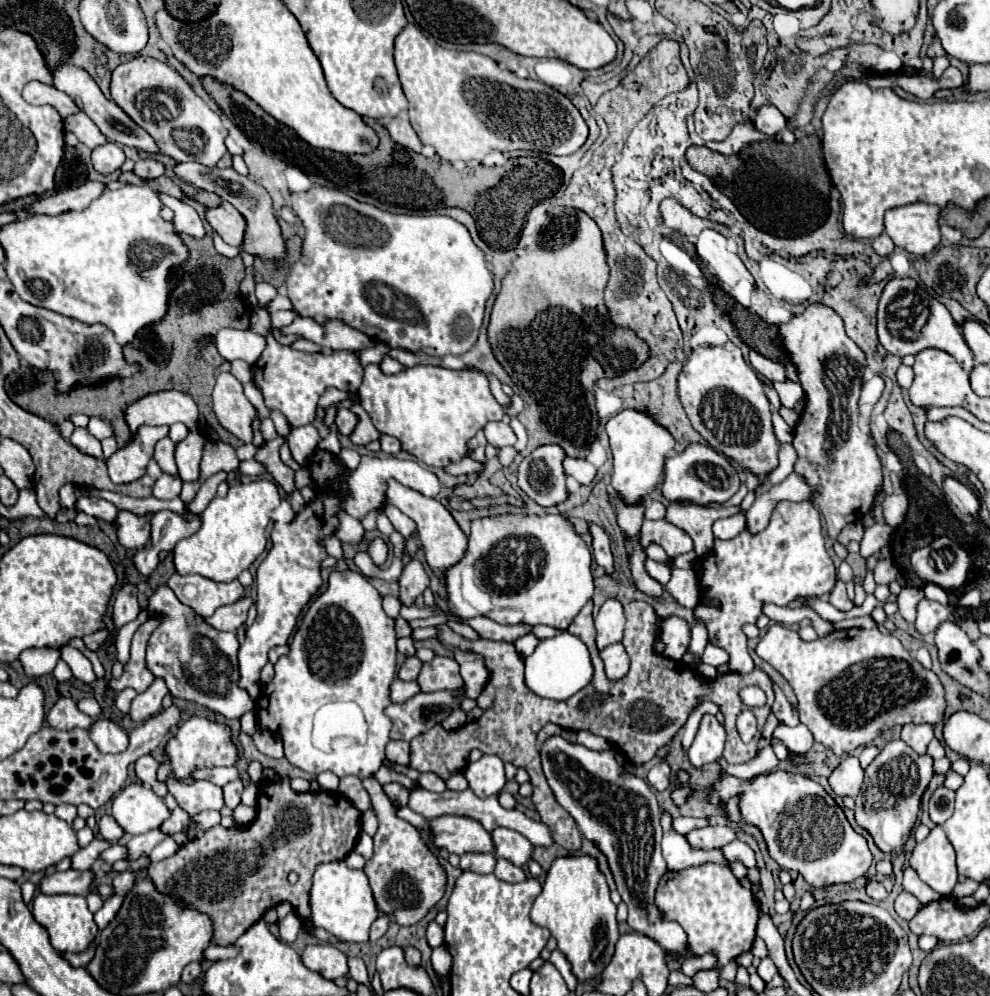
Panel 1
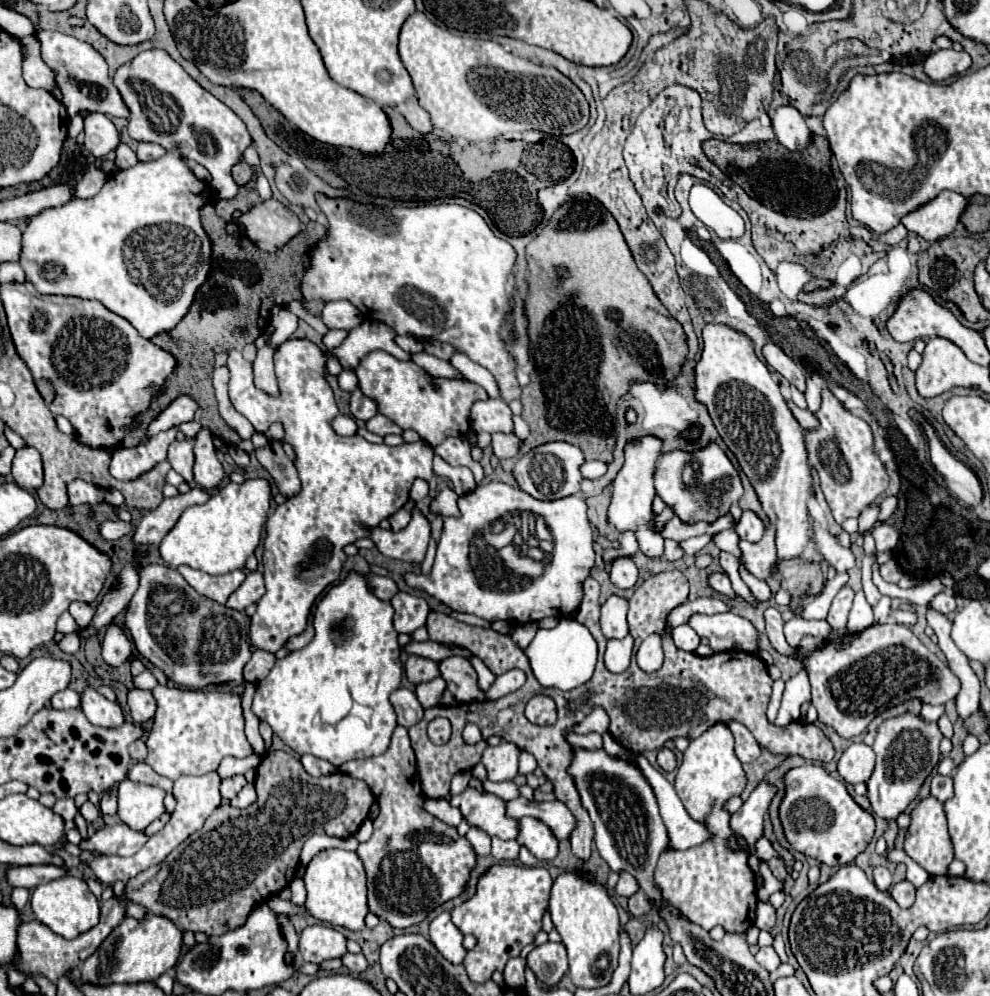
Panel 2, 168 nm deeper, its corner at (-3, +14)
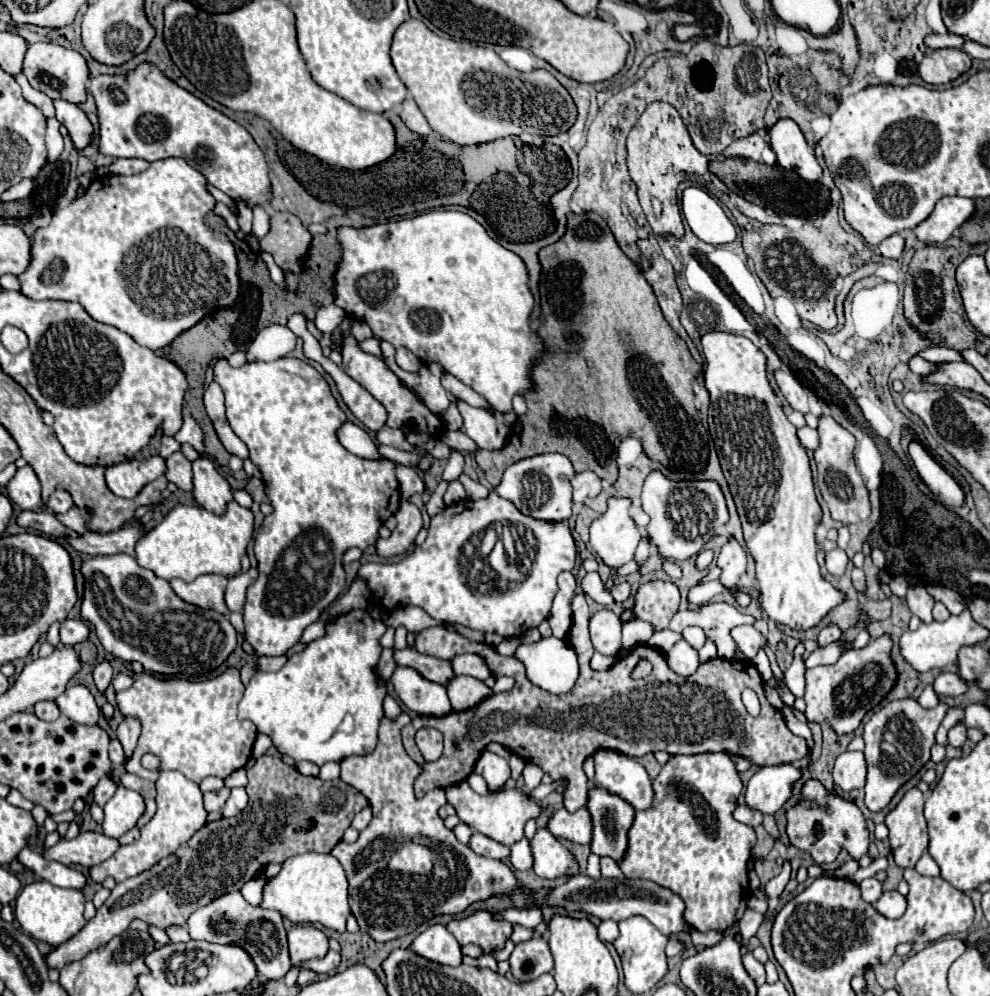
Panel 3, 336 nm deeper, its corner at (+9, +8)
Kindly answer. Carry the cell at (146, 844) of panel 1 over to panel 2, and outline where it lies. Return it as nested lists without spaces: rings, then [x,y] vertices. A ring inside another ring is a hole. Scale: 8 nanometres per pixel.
[[[116,824],[116,826],[102,826],[98,828],[90,838],[82,840],[78,846],[82,850],[92,850],[102,856],[132,856],[136,854],[144,844],[148,836],[144,832],[130,830],[128,826]]]

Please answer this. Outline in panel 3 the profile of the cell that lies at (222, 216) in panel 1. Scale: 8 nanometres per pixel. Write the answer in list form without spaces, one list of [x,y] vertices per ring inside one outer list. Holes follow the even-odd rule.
[[[274,212],[270,216],[270,232],[260,238],[260,250],[274,256],[280,268],[300,272],[302,258],[308,252],[312,234],[290,212]]]

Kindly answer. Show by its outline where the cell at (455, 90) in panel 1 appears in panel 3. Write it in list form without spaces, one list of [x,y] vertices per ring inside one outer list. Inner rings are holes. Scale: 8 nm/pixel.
[[[406,20],[398,26],[392,40],[392,64],[416,100],[418,108],[426,116],[430,128],[438,132],[442,138],[448,138],[460,146],[474,146],[482,142],[492,142],[506,136],[518,136],[522,132],[540,134],[540,136],[556,136],[566,132],[576,122],[576,104],[570,98],[568,90],[546,70],[518,72],[490,48],[472,46],[468,42],[456,42],[430,32],[420,20]]]

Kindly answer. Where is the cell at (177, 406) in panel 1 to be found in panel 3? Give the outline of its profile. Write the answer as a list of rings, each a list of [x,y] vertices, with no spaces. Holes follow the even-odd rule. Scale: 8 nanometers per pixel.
[[[184,416],[184,422],[182,422],[182,428],[176,432],[176,440],[180,444],[188,442],[192,444],[200,454],[204,452],[204,442],[202,442],[202,430],[198,428],[196,420],[192,416]]]

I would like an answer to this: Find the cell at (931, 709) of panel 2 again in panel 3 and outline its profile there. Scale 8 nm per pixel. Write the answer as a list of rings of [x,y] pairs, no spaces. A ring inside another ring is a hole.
[[[926,686],[924,692],[922,692],[920,698],[918,698],[918,704],[922,704],[922,708],[934,708],[938,702],[940,702],[940,700],[938,700],[938,696],[934,694],[932,686]]]

